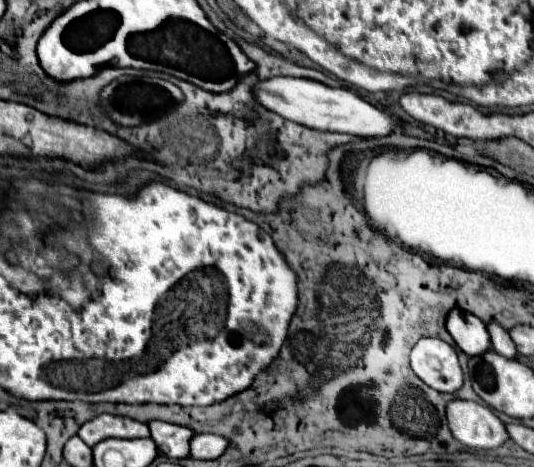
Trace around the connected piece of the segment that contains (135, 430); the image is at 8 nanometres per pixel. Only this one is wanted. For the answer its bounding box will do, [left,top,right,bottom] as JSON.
[78,414,150,446]

